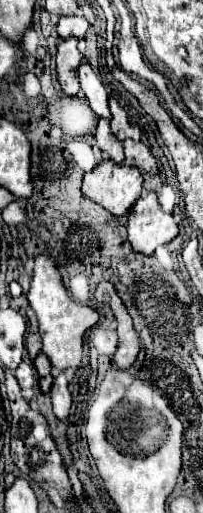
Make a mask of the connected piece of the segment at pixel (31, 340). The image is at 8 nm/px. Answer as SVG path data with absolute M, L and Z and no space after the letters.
M27 309L27 319L29 319L29 327L27 327L27 337L25 337L25 345L29 351L29 357L35 359L41 351L41 337L39 337L39 329L37 329L37 319L33 309Z

